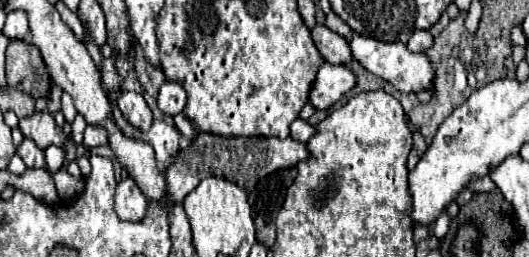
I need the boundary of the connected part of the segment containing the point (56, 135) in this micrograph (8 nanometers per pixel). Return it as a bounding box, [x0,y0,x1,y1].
[20,111,66,147]

